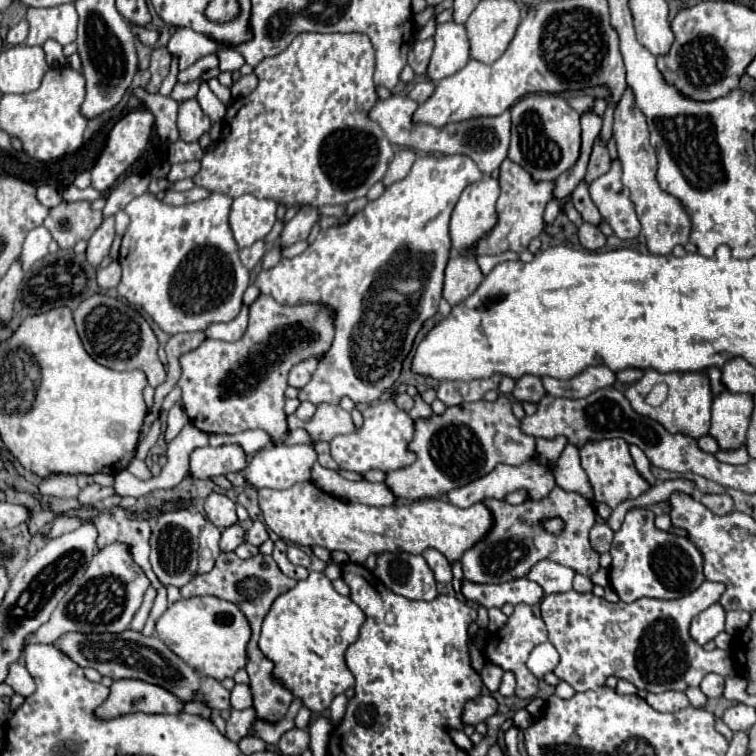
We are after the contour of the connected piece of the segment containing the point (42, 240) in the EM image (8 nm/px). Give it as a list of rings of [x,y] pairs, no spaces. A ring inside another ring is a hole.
[[[35,227],[27,233],[27,239],[23,243],[23,251],[19,255],[23,271],[29,271],[29,267],[47,255],[47,247],[51,243],[51,235],[45,227]]]

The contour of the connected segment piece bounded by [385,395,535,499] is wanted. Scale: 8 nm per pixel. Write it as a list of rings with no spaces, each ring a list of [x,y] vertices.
[[[505,395],[497,401],[477,401],[449,407],[443,415],[415,421],[415,437],[409,445],[417,453],[417,461],[409,467],[387,473],[387,485],[397,497],[427,499],[441,497],[451,489],[463,487],[489,471],[497,463],[521,465],[535,455],[535,437],[519,429],[519,419],[511,411]]]

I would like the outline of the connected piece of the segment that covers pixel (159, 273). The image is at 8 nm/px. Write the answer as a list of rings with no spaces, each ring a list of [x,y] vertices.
[[[151,193],[135,197],[127,207],[131,223],[121,241],[119,265],[123,269],[117,291],[131,305],[141,307],[167,335],[183,331],[205,331],[211,323],[231,321],[243,305],[243,293],[249,285],[249,275],[239,259],[239,247],[229,227],[229,209],[233,199],[229,195],[211,193],[207,199],[187,203],[181,207],[165,205]]]

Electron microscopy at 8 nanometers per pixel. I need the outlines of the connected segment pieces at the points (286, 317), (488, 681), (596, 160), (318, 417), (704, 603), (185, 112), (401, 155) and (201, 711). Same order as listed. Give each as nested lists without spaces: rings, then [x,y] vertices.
[[[259,295],[249,305],[249,325],[245,335],[239,341],[227,343],[217,339],[205,339],[197,349],[185,353],[181,361],[181,377],[179,387],[183,391],[181,401],[185,403],[185,411],[191,423],[205,433],[239,433],[247,429],[263,429],[271,435],[273,443],[279,445],[287,437],[287,421],[285,421],[285,389],[287,389],[287,373],[293,365],[305,359],[321,359],[333,343],[333,311],[323,303],[295,303],[281,305],[273,297]]]
[[[485,663],[485,669],[483,669],[483,673],[481,673],[481,679],[483,679],[483,685],[485,685],[491,693],[499,691],[501,677],[503,677],[503,671],[501,671],[499,667],[495,667],[495,665],[491,665],[491,663]]]
[[[599,137],[593,145],[593,151],[591,151],[591,157],[589,157],[589,165],[587,165],[587,173],[585,173],[585,183],[591,183],[593,179],[601,177],[605,171],[609,171],[611,167],[611,157],[609,157],[609,151],[605,145],[601,145]]]
[[[327,403],[319,405],[313,419],[309,423],[303,423],[303,427],[309,431],[313,439],[319,441],[331,441],[335,435],[355,431],[351,413],[347,413],[339,405],[327,405]]]
[[[705,581],[693,593],[673,601],[643,597],[633,603],[609,603],[593,593],[577,591],[545,595],[541,601],[541,617],[547,625],[549,641],[561,655],[555,675],[567,681],[575,691],[603,687],[605,679],[615,675],[649,693],[699,687],[707,673],[725,677],[735,671],[735,655],[707,653],[701,645],[693,643],[689,635],[691,619],[717,603],[723,591],[723,583]]]
[[[195,97],[179,103],[177,127],[179,127],[179,135],[183,141],[197,141],[205,131],[211,129],[211,121],[201,111]]]
[[[401,149],[401,151],[397,151],[395,157],[393,157],[393,161],[389,163],[387,173],[385,173],[385,179],[383,179],[385,187],[393,185],[395,181],[405,179],[405,175],[411,171],[413,161],[415,161],[415,153],[413,153],[411,149]]]
[[[189,701],[189,703],[185,703],[185,711],[187,711],[187,713],[193,713],[193,715],[201,715],[201,717],[205,717],[205,719],[209,719],[209,713],[211,713],[211,709],[209,709],[207,705],[199,703],[199,701]]]

